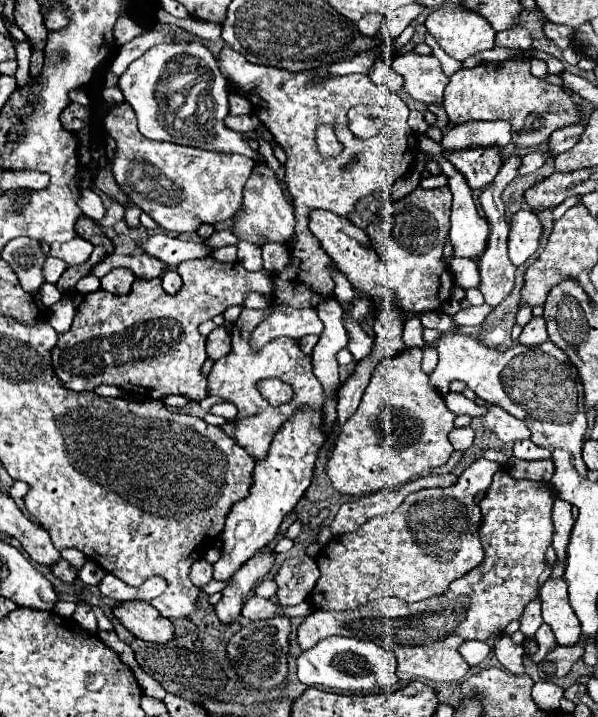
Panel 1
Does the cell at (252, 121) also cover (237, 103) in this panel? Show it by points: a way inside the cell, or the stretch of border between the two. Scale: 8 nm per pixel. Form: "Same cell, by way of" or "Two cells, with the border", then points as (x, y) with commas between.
Two cells, with the border (229, 114), (233, 115), (234, 117), (240, 117), (241, 115), (248, 115), (249, 113), (253, 112)

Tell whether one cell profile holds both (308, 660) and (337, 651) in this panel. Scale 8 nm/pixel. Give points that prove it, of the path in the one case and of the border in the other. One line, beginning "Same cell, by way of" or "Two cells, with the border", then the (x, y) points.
Same cell, by way of (322, 660)

